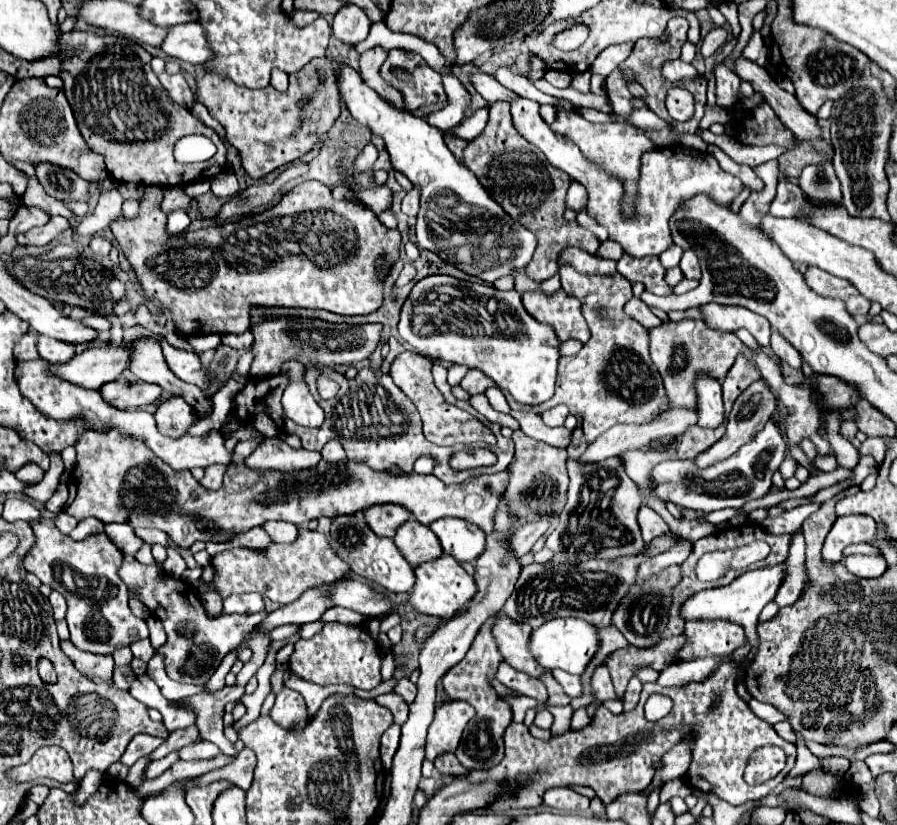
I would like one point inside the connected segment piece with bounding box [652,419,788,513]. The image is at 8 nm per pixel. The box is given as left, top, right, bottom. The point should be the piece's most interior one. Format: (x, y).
(745, 476)

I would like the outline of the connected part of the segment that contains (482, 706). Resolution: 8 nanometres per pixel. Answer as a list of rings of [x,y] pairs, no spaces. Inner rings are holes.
[[[486,621],[480,627],[466,657],[460,663],[456,663],[456,667],[452,667],[452,671],[448,671],[448,675],[444,675],[444,679],[442,679],[444,693],[448,697],[452,697],[452,701],[466,701],[476,711],[476,715],[468,721],[468,727],[464,729],[462,741],[456,749],[456,757],[466,769],[490,769],[490,767],[498,765],[504,757],[502,735],[504,735],[504,729],[512,723],[510,705],[502,697],[498,697],[498,693],[494,691],[494,687],[490,683],[496,677],[498,665],[502,661],[502,657],[496,649],[496,643],[492,639],[490,627],[492,627],[492,621]]]

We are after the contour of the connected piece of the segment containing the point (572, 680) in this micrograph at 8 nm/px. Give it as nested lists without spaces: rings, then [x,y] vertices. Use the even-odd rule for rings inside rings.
[[[554,669],[554,671],[552,671],[552,675],[554,675],[554,679],[562,685],[562,689],[564,689],[570,697],[580,695],[582,687],[580,687],[580,677],[578,677],[578,675],[570,675],[570,673],[560,671],[560,669]]]

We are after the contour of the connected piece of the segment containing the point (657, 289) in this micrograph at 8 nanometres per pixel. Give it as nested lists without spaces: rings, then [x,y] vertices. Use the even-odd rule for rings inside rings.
[[[622,255],[618,261],[618,273],[622,273],[628,281],[632,283],[642,283],[646,291],[656,293],[656,295],[670,295],[672,287],[664,283],[664,273],[666,269],[660,265],[658,257],[642,257],[634,259],[628,255]]]

